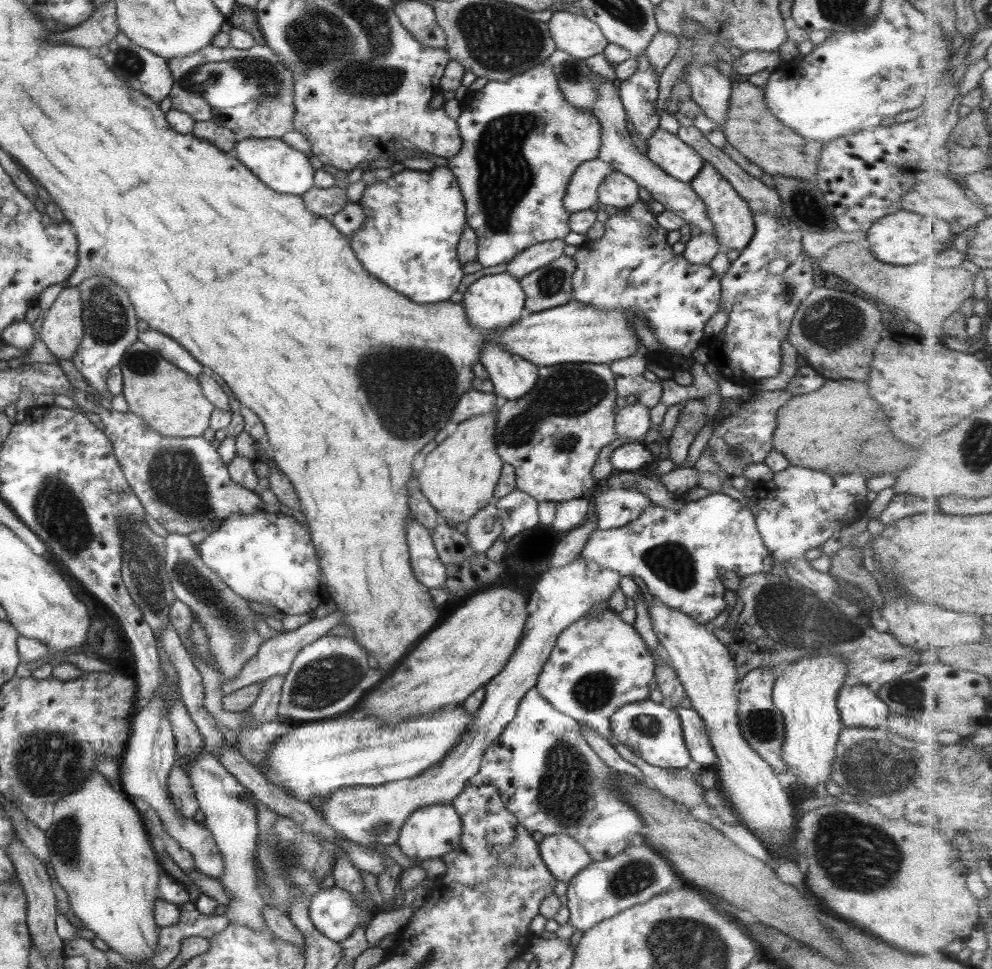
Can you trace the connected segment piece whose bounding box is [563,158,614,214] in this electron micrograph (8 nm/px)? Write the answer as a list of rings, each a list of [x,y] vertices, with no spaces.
[[[599,158],[582,162],[577,165],[571,175],[563,197],[565,210],[571,213],[589,209],[597,200],[597,187],[614,168]]]

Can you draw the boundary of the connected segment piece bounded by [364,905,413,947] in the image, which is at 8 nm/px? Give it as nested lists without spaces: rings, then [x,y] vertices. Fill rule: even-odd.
[[[398,905],[391,911],[376,911],[364,928],[367,946],[371,947],[384,936],[405,928],[412,913],[412,905]]]

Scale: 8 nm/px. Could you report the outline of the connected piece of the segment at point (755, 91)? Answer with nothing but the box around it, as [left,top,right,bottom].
[722,81,823,180]

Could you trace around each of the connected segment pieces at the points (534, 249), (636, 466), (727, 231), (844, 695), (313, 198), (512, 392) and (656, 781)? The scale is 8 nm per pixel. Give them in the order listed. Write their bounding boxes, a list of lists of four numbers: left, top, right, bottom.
[[505,240,565,280],[609,436,654,472],[688,164,755,250],[836,679,890,728],[301,185,349,218],[479,344,537,401],[610,737,707,810]]

